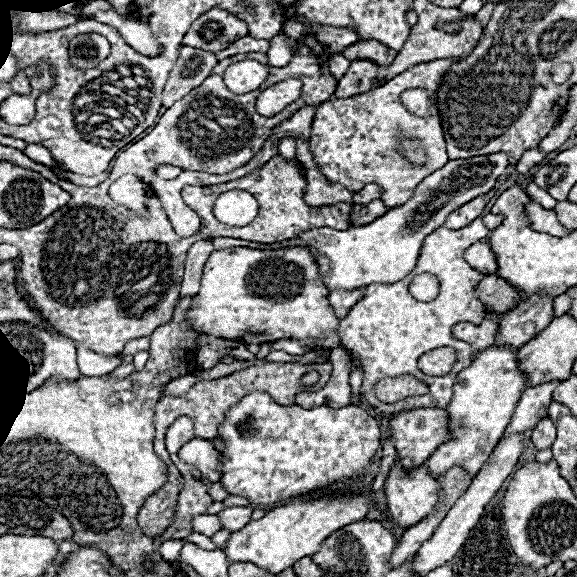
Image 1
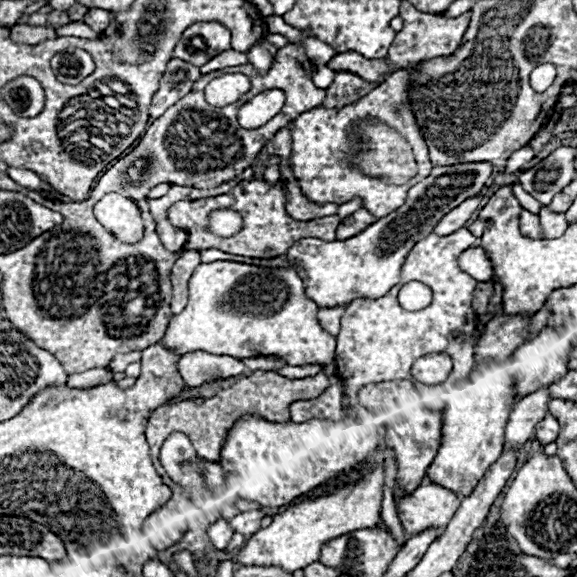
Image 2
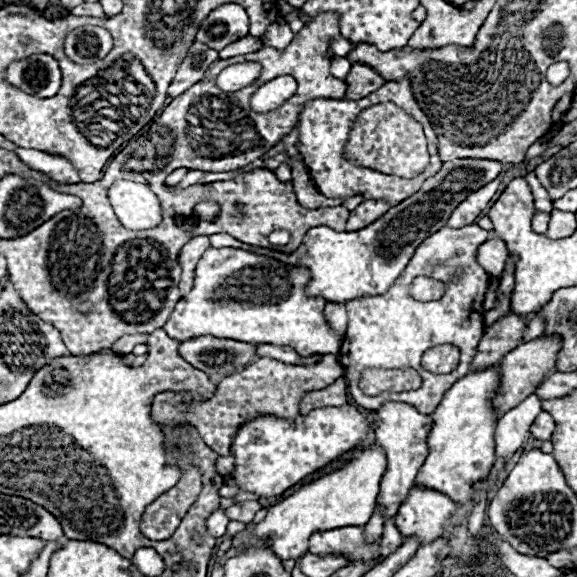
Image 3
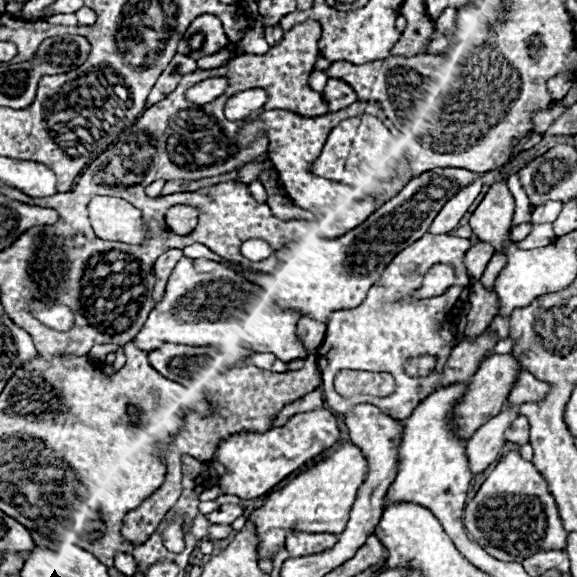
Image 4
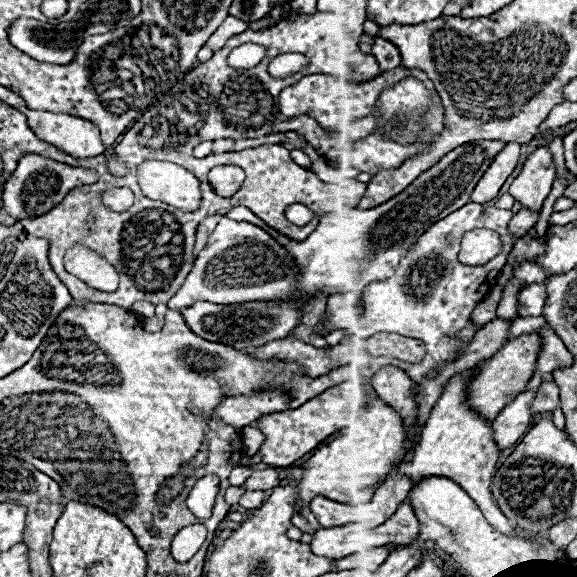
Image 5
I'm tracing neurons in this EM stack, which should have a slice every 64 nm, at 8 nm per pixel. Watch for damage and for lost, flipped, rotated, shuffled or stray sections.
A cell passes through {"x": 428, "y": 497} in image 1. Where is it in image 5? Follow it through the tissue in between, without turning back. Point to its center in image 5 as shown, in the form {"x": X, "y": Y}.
{"x": 448, "y": 516}

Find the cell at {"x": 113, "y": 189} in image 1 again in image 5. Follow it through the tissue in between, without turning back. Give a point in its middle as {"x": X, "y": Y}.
{"x": 160, "y": 180}

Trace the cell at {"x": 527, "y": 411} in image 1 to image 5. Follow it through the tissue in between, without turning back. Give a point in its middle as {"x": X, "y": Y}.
{"x": 511, "y": 426}

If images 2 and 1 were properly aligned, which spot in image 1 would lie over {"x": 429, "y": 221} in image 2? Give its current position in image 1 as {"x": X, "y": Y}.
{"x": 441, "y": 214}

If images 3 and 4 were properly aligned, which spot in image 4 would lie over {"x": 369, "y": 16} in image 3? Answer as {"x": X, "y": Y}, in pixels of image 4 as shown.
{"x": 346, "y": 29}

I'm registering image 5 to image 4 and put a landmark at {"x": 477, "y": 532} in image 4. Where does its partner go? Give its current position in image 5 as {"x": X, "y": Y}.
{"x": 506, "y": 503}

